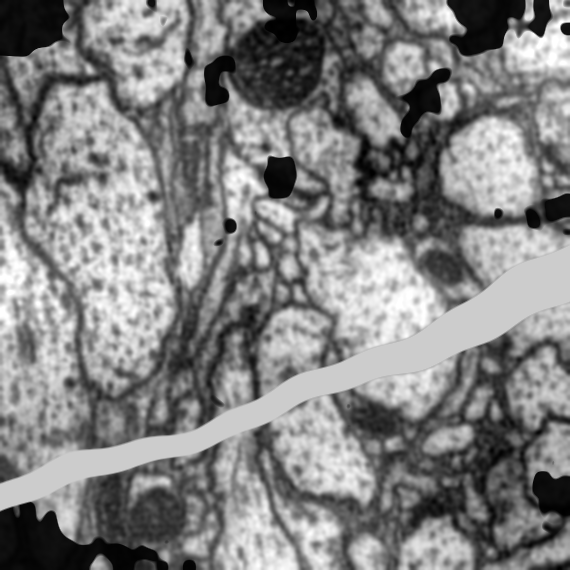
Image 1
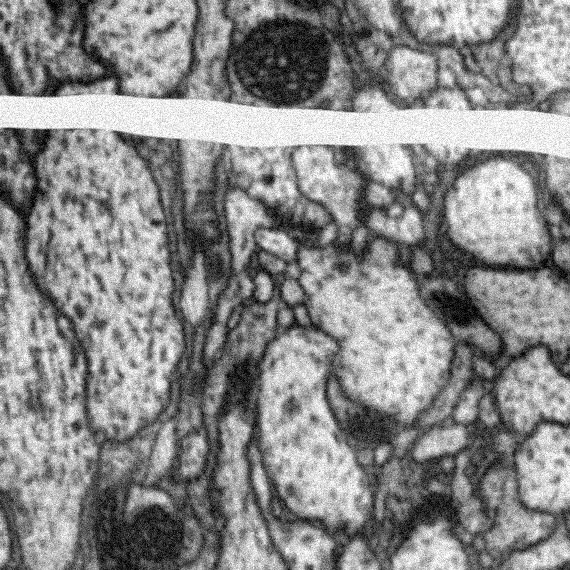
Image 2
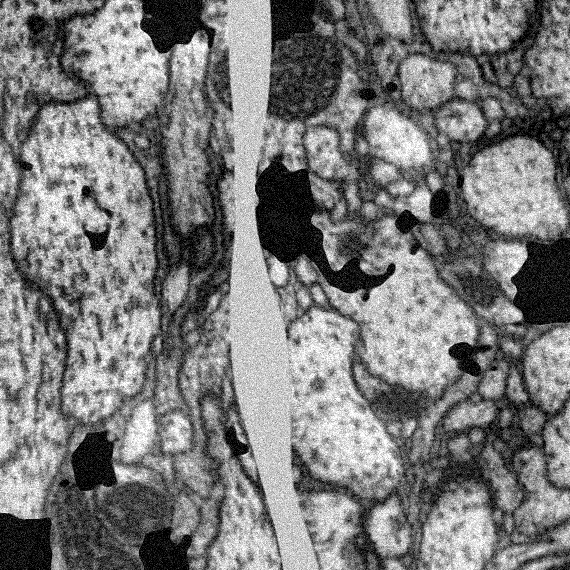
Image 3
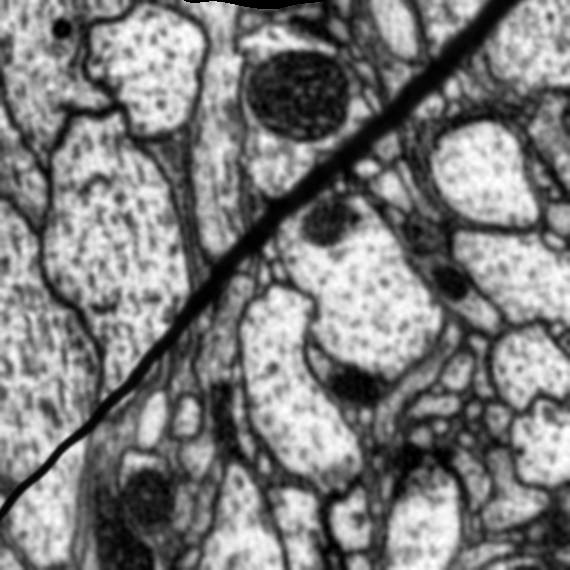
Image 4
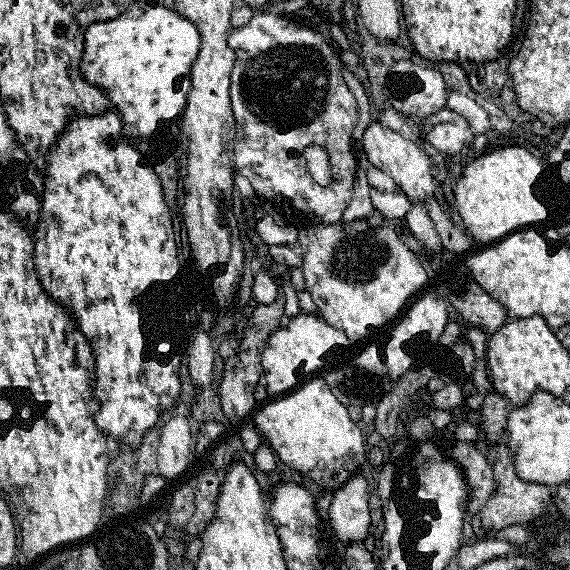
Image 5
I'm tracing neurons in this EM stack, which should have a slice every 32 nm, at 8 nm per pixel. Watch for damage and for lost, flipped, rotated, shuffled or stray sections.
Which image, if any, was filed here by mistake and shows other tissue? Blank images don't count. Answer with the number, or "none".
none

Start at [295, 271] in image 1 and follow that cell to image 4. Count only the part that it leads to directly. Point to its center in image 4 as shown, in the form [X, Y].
[269, 251]

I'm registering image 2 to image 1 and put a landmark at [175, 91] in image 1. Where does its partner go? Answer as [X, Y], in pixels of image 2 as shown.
[180, 83]

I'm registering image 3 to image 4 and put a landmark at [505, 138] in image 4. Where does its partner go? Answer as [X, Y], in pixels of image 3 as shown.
[539, 153]

